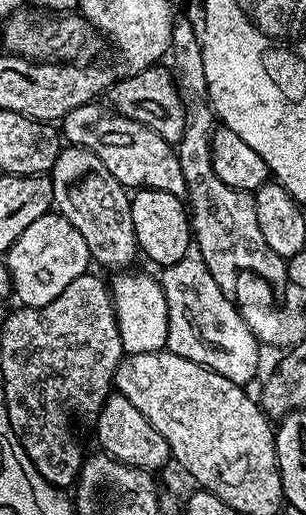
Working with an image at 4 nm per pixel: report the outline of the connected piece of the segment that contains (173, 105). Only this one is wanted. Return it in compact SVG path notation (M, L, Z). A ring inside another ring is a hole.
M164 65L148 66L145 70L130 73L129 78L118 77L107 91L108 105L114 114L135 120L147 128L151 128L163 140L174 144L181 141L185 131L185 104L181 100L181 93L177 90L177 79L172 69Z

